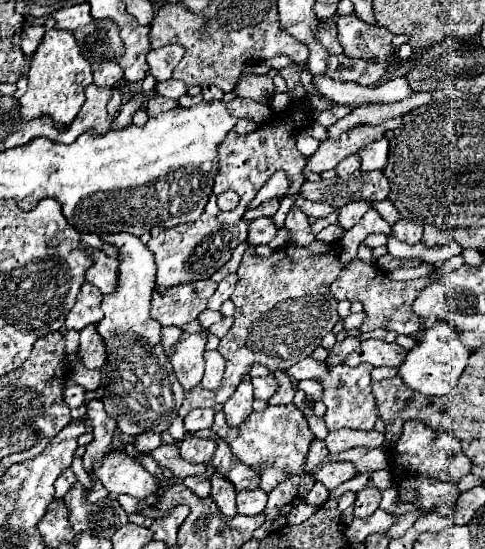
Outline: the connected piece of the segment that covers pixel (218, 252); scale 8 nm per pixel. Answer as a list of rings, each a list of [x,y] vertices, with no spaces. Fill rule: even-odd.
[[[276,171],[268,183],[264,183],[264,187],[256,193],[256,197],[252,199],[252,203],[248,205],[238,205],[232,211],[224,211],[218,213],[216,217],[210,215],[200,215],[200,219],[192,225],[176,225],[170,227],[166,231],[162,231],[158,237],[152,237],[148,241],[148,249],[154,253],[156,257],[156,285],[160,291],[164,291],[166,287],[178,285],[178,283],[188,283],[188,281],[198,281],[198,279],[210,279],[232,255],[232,251],[246,241],[248,237],[248,227],[252,221],[244,219],[244,211],[246,209],[256,209],[260,203],[272,199],[272,197],[282,197],[284,193],[288,193],[288,175],[284,175],[284,171]]]

